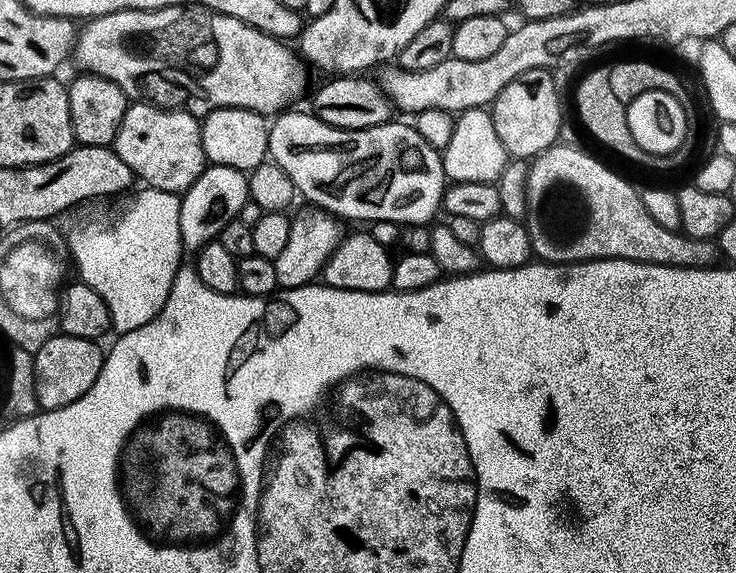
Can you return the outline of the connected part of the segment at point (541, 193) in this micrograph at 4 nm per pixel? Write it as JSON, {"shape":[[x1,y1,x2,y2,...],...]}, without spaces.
{"shape":[[553,146,541,152,539,156,531,161,528,169,528,215,526,217,526,227,528,237,532,243,533,253,541,261,549,264,582,264,585,260,633,260,643,264,661,264,662,266,674,266,675,268,715,268,718,260,718,244,716,240,703,240,702,238,690,238,685,236,680,230,666,230,666,226,654,222,650,218,650,210,642,202,638,188,635,188,628,180,623,180,616,172,611,172,600,160,595,160,588,152,583,152,580,148,560,148]]}

